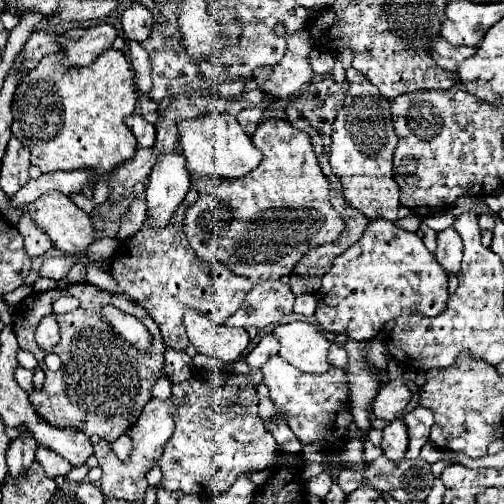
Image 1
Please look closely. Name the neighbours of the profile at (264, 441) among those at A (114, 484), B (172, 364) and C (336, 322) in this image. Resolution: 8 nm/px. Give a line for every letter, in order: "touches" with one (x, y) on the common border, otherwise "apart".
A: touches (172, 429)
B: touches (186, 379)
C: apart

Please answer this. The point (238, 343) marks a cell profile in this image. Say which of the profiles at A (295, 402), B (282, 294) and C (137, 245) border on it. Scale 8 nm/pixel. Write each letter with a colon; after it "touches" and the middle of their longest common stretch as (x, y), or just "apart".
A: apart
B: touches (235, 327)
C: touches (205, 315)

